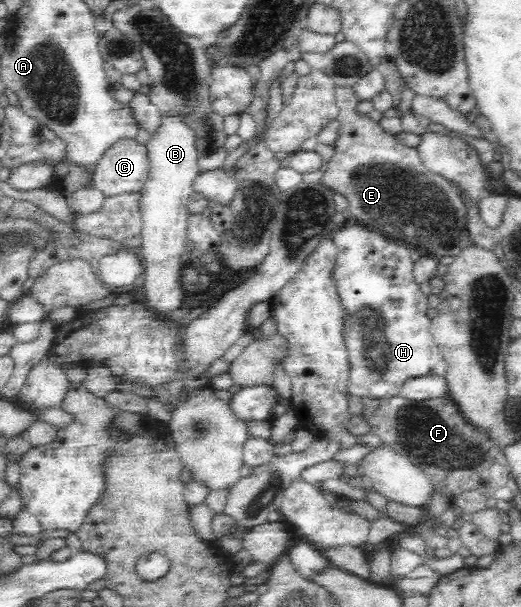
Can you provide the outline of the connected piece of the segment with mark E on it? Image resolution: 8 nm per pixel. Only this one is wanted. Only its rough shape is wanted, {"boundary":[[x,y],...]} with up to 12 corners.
{"boundary":[[337,84],[320,181],[350,213],[430,256],[473,241],[456,188],[417,149],[362,129]]}

